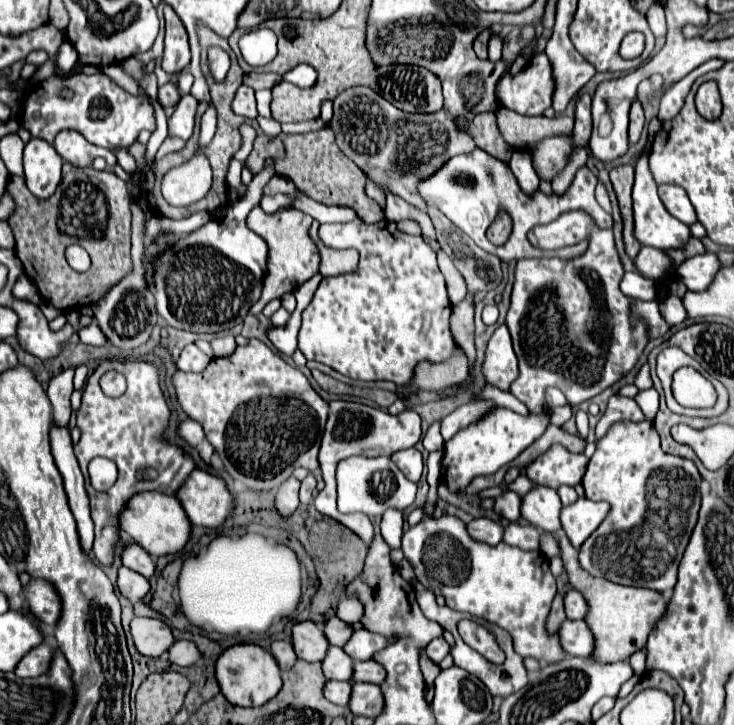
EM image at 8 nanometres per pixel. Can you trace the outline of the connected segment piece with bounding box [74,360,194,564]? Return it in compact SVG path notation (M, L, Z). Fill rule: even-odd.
M104 360L96 368L96 372L88 378L88 384L82 394L82 406L78 410L76 426L80 428L80 442L74 446L74 454L78 458L80 470L86 472L88 462L100 454L110 458L118 466L118 480L116 484L106 490L98 492L90 486L90 478L86 476L86 492L90 498L90 512L96 526L96 540L94 540L94 554L100 564L110 564L114 558L114 548L118 542L118 514L124 508L130 496L154 490L160 494L174 496L176 488L186 480L186 476L194 470L194 460L186 456L180 448L164 444L162 432L168 426L170 410L166 398L158 384L158 370L148 362L120 362L120 360ZM106 370L118 370L126 376L128 390L120 398L108 398L100 390L100 378Z

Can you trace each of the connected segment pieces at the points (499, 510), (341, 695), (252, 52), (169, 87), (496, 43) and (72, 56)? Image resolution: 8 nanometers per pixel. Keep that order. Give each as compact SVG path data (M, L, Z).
M504 490L502 496L494 498L494 512L506 520L520 518L520 496L512 490Z
M328 680L324 684L324 698L330 700L332 704L340 704L346 706L350 700L350 682L336 682L336 680Z
M258 28L240 38L240 50L252 68L264 66L276 56L276 36L268 28Z
M164 84L158 88L158 104L162 108L168 108L168 106L174 106L176 102L180 100L180 92L176 88L176 84Z
M492 32L490 42L488 42L488 58L490 60L498 60L500 58L500 50L502 50L502 38Z
M64 42L64 44L58 48L56 62L58 62L58 68L60 68L60 70L62 70L62 68L64 68L64 70L70 70L70 68L74 66L76 58L78 58L78 54L76 54L76 50L72 48L72 44Z

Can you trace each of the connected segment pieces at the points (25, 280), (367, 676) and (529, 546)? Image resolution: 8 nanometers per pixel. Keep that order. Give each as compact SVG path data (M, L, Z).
M22 274L22 276L18 276L20 280L14 284L14 288L12 288L12 294L18 298L18 300L30 300L32 304L40 304L40 292L38 292L38 288L36 288L36 284L26 276L26 274Z
M374 660L366 662L354 662L352 670L352 682L372 682L372 684L382 684L384 672L380 664L374 664Z
M510 522L504 528L502 542L510 546L518 546L522 550L534 550L536 542L540 542L540 530L534 526L522 526L518 522Z

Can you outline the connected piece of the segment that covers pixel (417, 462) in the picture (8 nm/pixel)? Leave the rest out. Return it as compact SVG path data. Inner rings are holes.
M406 448L406 450L398 450L392 456L392 462L402 470L402 474L410 480L410 482L418 482L422 476L422 454L416 448Z

